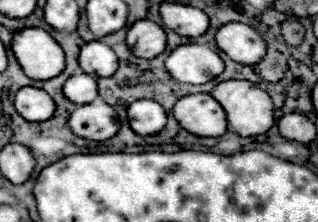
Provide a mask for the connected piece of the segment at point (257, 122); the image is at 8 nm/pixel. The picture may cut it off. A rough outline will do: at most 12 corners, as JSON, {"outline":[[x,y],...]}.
{"outline":[[247,80],[211,96],[229,130],[259,136],[275,124],[271,96]]}

